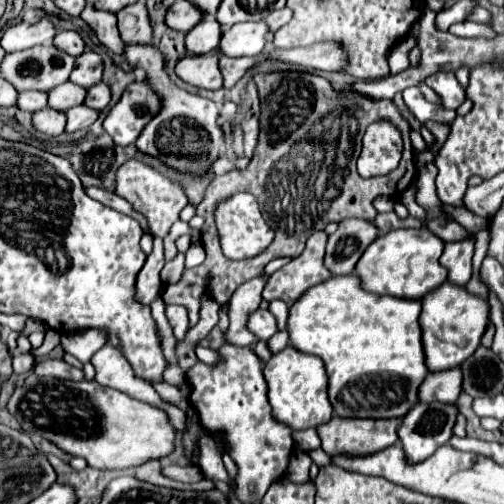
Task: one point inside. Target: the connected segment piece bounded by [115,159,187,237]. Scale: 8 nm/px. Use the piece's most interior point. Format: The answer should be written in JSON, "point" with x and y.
{"point":[149,192]}

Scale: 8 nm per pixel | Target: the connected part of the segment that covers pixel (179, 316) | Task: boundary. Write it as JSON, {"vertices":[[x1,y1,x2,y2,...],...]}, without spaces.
{"vertices":[[167,305,165,315,173,329,175,339,183,339,183,335,187,333,187,309,179,307,179,305]]}

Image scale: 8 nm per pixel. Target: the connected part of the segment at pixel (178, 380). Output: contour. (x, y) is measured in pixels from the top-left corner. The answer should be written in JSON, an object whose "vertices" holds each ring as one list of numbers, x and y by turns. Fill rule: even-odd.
{"vertices":[[169,363,167,367,165,367,165,371,163,371,163,379,167,381,167,383,171,383,171,385,181,385,183,383,183,371,181,371,181,367,179,365,173,365,173,363]]}

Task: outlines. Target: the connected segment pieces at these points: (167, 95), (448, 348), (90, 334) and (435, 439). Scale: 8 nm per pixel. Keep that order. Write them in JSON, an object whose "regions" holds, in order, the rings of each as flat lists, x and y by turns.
{"regions":[[[127,43,125,45,125,59,133,67,143,67,147,73,149,83,155,87,155,91,163,97,163,111,143,129,139,139,135,141,135,147,141,153,147,153,151,157,163,159,163,163,171,169,177,169,181,173,193,173,193,175,205,175,211,165,225,155,225,133,221,125,217,123,219,119,219,107,217,103,193,95,185,89,179,89,177,85,171,83,169,75,163,69,163,57,161,51,149,43,149,45,137,45,137,43]],[[445,281,435,291,429,291,423,299,423,311,419,317,423,329,423,345,429,371,445,371,459,367,467,357,475,353,481,337,489,325,489,303,469,293,465,287]],[[85,329,61,335,61,347,75,355,81,363,91,360,93,353,101,349,107,343,107,331,105,329]],[[417,403,405,417,399,427,399,439,405,449,409,463,419,463,431,457,437,447,445,445,457,421,455,403]]]}

